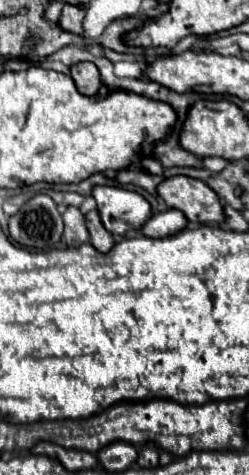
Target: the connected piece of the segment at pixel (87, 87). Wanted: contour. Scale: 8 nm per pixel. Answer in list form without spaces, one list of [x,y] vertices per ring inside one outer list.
[[[77,63],[71,67],[71,77],[77,85],[77,89],[83,95],[97,95],[97,91],[101,89],[101,75],[99,69],[93,63]]]

